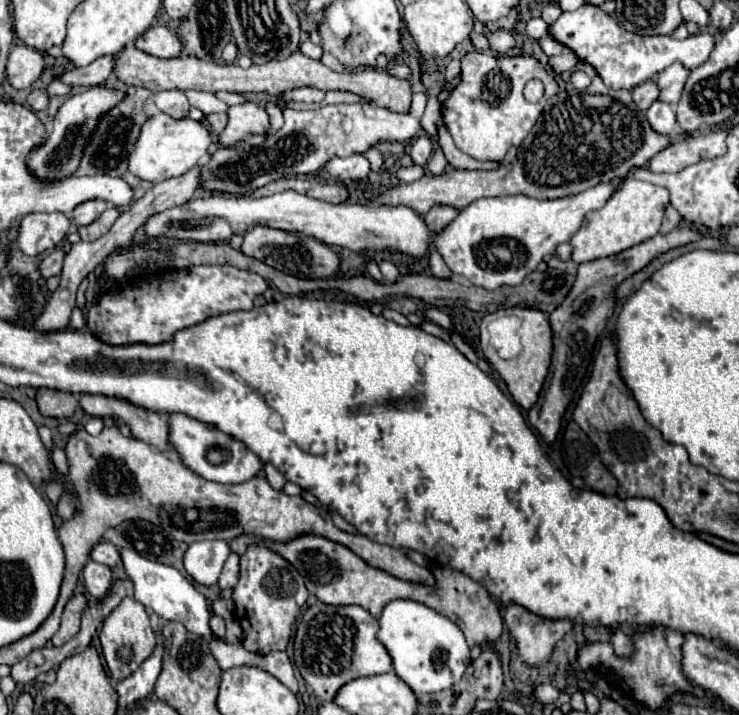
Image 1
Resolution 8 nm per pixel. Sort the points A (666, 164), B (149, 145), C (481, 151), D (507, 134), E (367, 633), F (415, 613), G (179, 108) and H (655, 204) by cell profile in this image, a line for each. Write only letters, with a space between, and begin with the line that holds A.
A
B
C D
E
F
G
H

